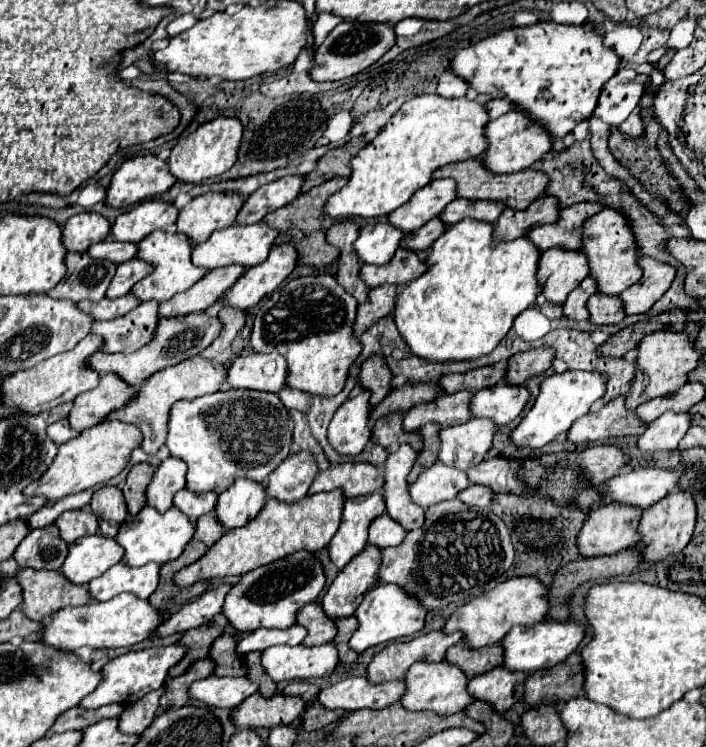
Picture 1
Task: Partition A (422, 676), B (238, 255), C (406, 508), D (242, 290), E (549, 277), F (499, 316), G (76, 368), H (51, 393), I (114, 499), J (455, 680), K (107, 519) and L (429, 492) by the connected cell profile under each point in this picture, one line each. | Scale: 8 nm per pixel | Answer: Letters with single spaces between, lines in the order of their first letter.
A J
B
C
D
E
F
G H
I K
L

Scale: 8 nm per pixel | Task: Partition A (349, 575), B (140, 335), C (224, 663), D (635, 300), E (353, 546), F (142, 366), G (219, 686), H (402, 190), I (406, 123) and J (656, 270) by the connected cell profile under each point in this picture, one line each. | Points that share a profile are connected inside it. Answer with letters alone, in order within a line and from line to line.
A
B
C
D J
E
F
G
H I

